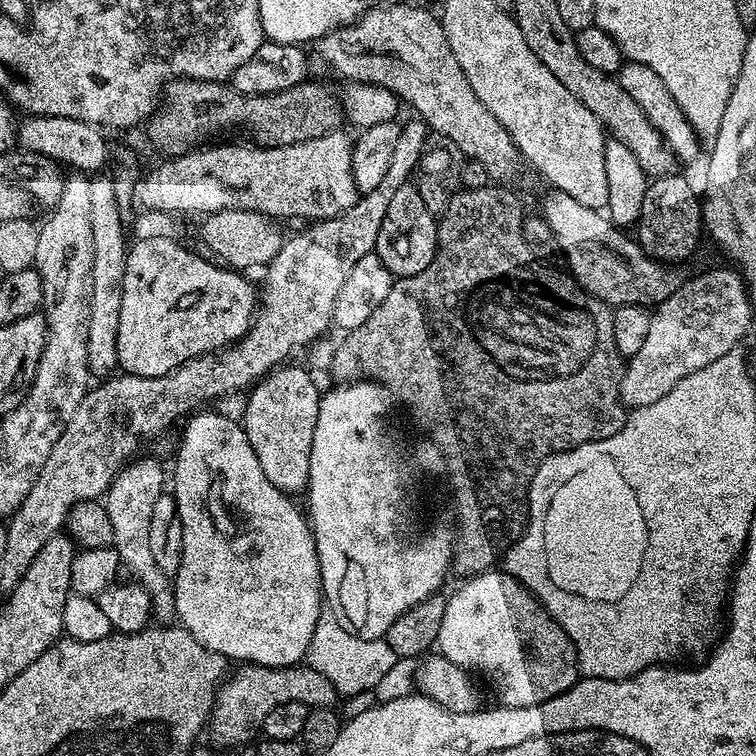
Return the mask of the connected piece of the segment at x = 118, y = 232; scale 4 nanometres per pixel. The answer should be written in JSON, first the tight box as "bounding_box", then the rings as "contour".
{"bounding_box":[86,174,130,378],"contour":[[[100,174],[90,179],[90,223],[94,234],[94,270],[86,344],[88,371],[95,375],[97,372],[100,378],[115,373],[118,368],[118,314],[122,310],[124,263],[130,247],[129,241],[124,241],[125,217],[118,206],[118,198],[114,198],[116,181],[111,175],[104,175]]]}

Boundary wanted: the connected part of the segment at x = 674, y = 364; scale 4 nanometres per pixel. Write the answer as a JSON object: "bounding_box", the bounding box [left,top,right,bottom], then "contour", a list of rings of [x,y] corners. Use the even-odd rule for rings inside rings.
{"bounding_box":[620,267,754,409],"contour":[[[735,267],[708,268],[683,281],[661,304],[655,305],[650,331],[638,354],[634,354],[624,370],[620,383],[620,400],[625,409],[650,406],[662,394],[670,394],[686,374],[710,366],[722,354],[733,351],[752,324],[754,306],[748,300],[748,289]]]}

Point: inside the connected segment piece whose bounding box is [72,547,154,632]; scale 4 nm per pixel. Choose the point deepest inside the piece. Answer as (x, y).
(94, 572)

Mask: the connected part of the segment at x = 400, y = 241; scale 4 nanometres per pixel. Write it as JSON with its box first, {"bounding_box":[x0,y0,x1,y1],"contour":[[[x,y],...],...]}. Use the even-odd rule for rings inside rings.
{"bounding_box":[375,182,437,277],"contour":[[[409,182],[399,187],[387,207],[386,218],[382,221],[381,230],[375,247],[376,257],[392,272],[393,277],[422,274],[426,266],[436,256],[437,217],[426,210],[426,202],[422,202],[422,194],[418,194],[415,183]]]}

